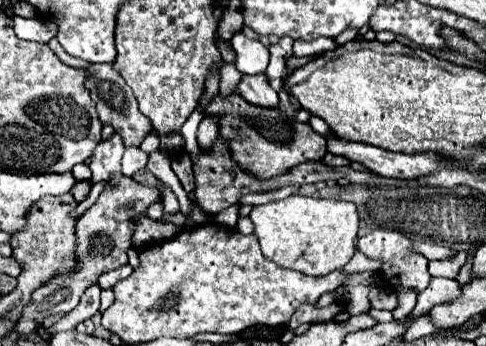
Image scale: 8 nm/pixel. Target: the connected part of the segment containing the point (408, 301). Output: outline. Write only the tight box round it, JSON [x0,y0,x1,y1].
[391,291,417,319]

